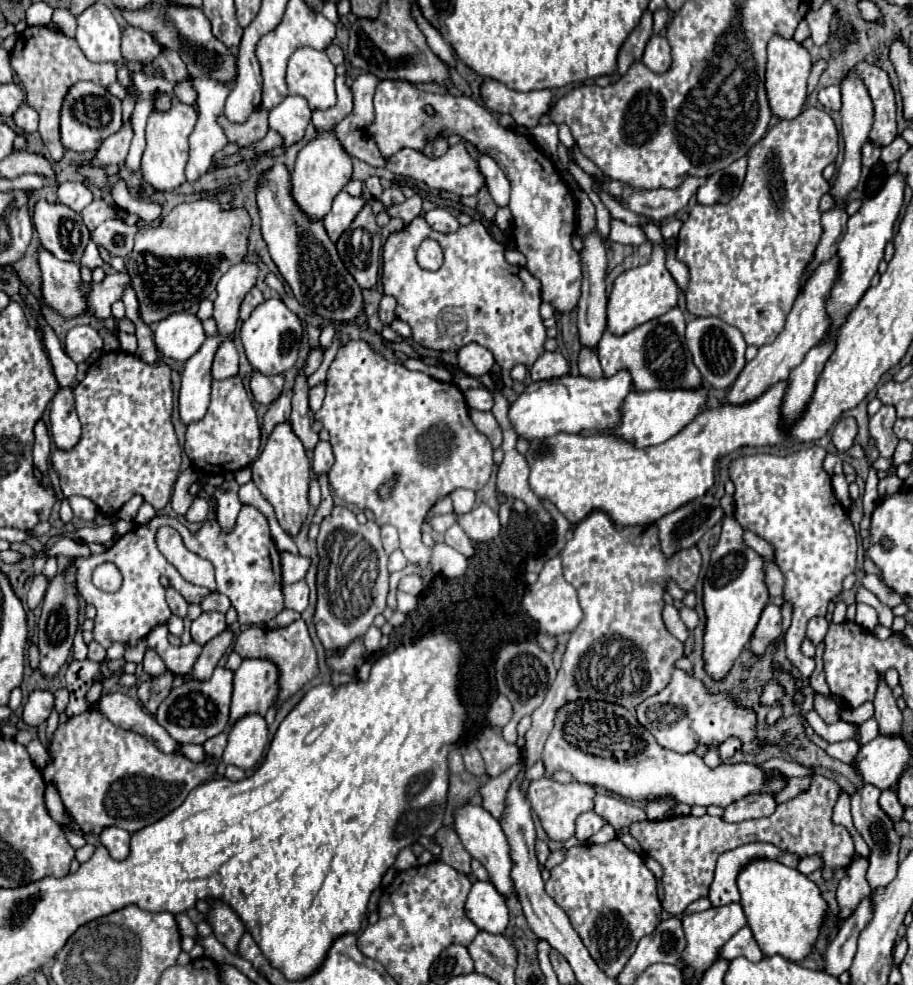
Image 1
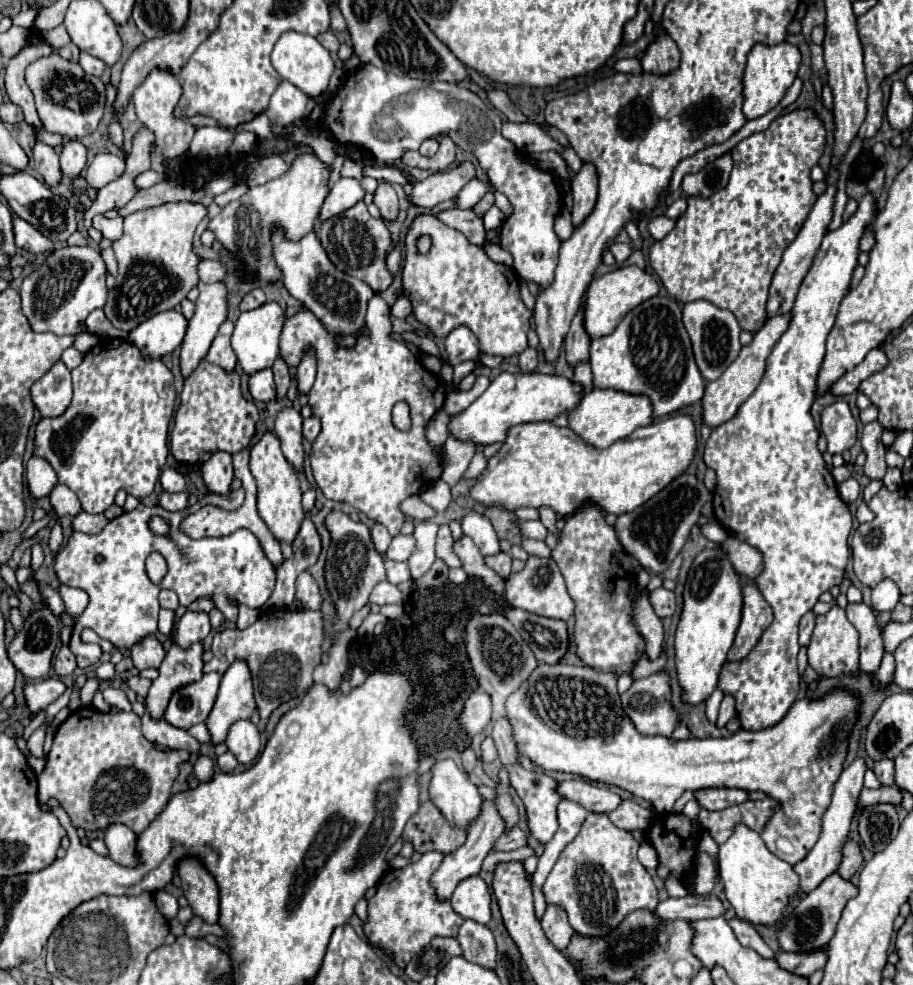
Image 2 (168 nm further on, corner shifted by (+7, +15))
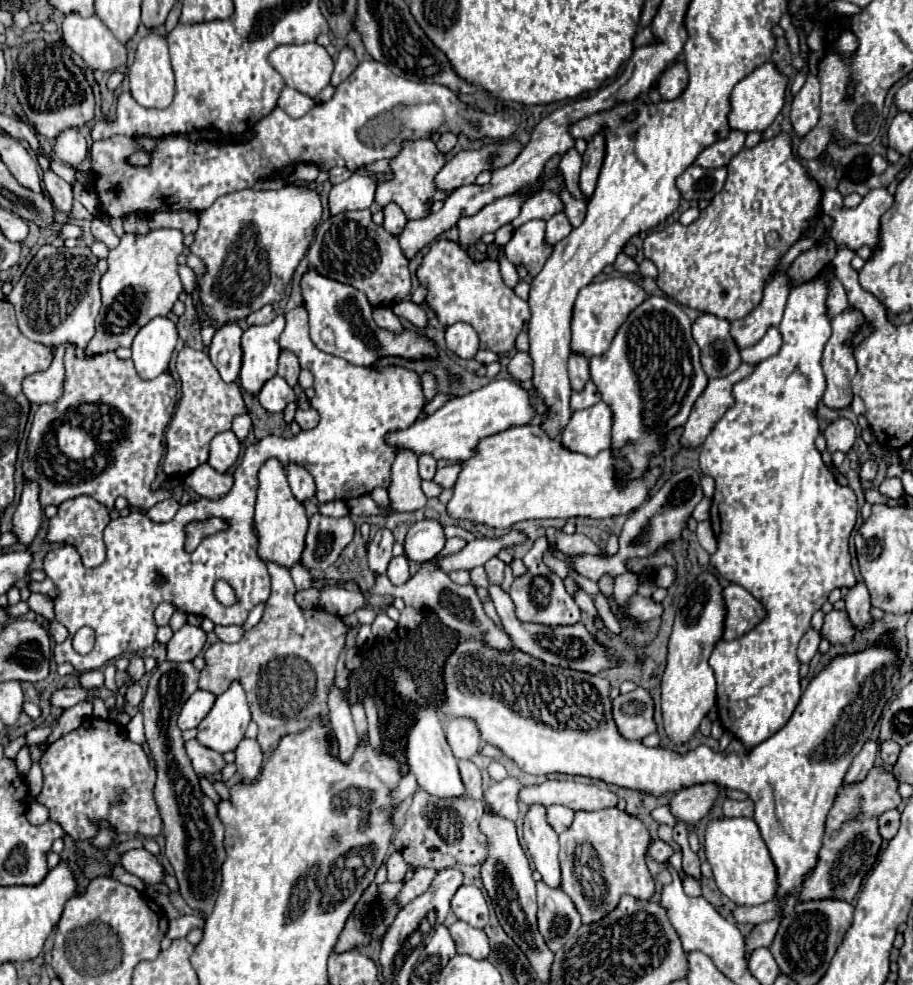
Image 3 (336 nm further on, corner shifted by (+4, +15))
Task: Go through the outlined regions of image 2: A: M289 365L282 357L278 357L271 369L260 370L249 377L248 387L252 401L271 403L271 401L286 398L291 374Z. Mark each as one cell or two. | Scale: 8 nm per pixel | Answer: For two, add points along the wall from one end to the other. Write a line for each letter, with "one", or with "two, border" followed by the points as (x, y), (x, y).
A: two, border (269, 369), (273, 374), (275, 395), (277, 397)

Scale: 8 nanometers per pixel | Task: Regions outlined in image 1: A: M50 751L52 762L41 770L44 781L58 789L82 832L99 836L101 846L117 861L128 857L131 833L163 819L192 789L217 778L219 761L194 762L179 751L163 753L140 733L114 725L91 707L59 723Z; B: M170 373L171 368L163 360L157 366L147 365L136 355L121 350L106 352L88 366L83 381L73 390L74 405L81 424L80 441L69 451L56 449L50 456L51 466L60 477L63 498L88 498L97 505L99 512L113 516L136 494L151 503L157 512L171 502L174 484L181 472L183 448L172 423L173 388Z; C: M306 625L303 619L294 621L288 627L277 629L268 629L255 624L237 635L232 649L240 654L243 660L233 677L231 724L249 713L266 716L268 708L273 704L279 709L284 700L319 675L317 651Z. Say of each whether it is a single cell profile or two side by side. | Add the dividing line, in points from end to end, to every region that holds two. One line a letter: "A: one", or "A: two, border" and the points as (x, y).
A: two, border (130, 833), (123, 828), (111, 825), (106, 826), (99, 835)
B: one
C: two, border (243, 659), (265, 657), (275, 664), (279, 670), (279, 693), (275, 703)

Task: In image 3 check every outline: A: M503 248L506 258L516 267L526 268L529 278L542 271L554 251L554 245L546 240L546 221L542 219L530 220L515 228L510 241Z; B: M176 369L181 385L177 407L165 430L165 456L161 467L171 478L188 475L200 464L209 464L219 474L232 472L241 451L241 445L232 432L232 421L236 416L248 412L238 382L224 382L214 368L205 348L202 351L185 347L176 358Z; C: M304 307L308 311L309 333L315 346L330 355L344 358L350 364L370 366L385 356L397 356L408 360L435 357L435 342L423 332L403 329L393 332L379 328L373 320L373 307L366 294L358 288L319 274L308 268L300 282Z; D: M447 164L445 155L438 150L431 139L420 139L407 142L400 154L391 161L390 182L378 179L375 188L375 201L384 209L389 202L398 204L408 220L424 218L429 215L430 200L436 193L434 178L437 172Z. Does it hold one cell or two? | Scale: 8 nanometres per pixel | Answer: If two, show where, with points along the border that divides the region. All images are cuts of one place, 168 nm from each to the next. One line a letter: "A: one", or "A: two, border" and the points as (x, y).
A: one
B: two, border (230, 429), (218, 433), (209, 442), (207, 462)
C: one
D: one

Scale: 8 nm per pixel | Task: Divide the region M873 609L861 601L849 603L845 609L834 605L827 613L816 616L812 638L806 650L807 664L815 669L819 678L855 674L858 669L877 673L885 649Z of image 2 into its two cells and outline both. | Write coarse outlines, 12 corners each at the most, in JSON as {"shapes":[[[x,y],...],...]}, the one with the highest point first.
{"shapes":[[[844,609],[858,630],[860,669],[877,673],[885,651],[873,609]],[[837,605],[806,650],[819,678],[860,669],[858,630]]]}

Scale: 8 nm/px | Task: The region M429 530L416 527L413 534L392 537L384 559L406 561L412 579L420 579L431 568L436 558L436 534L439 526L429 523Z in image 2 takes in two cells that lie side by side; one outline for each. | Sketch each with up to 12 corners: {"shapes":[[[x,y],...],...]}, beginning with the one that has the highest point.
{"shapes":[[[416,527],[415,553],[406,563],[412,579],[420,579],[436,558],[436,534]],[[414,533],[394,535],[384,559],[407,561],[415,553]]]}

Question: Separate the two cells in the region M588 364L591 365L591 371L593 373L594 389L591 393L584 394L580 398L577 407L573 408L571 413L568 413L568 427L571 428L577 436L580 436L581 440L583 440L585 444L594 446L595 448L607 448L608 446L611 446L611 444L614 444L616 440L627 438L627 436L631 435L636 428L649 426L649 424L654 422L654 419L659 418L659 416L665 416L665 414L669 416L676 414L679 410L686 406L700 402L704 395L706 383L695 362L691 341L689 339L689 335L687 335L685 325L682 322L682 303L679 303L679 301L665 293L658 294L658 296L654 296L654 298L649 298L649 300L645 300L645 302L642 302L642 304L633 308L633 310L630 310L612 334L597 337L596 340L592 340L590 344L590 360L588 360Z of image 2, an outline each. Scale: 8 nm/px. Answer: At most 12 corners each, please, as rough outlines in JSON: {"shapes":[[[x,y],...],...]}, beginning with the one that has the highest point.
{"shapes":[[[665,293],[592,340],[594,387],[647,395],[654,419],[706,383]],[[597,387],[568,413],[585,444],[607,448],[654,422],[647,395]]]}

